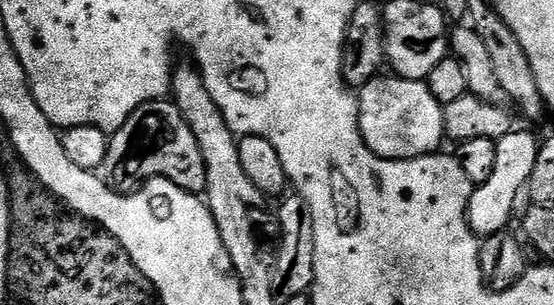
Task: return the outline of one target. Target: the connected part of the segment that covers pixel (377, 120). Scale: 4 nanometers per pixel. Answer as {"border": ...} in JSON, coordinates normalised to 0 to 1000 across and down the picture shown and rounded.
{"border":[[[675,252],[646,295],[650,430],[661,475],[686,518],[708,518],[715,531],[789,502],[805,466],[801,351],[783,328],[771,266],[693,252]]]}

